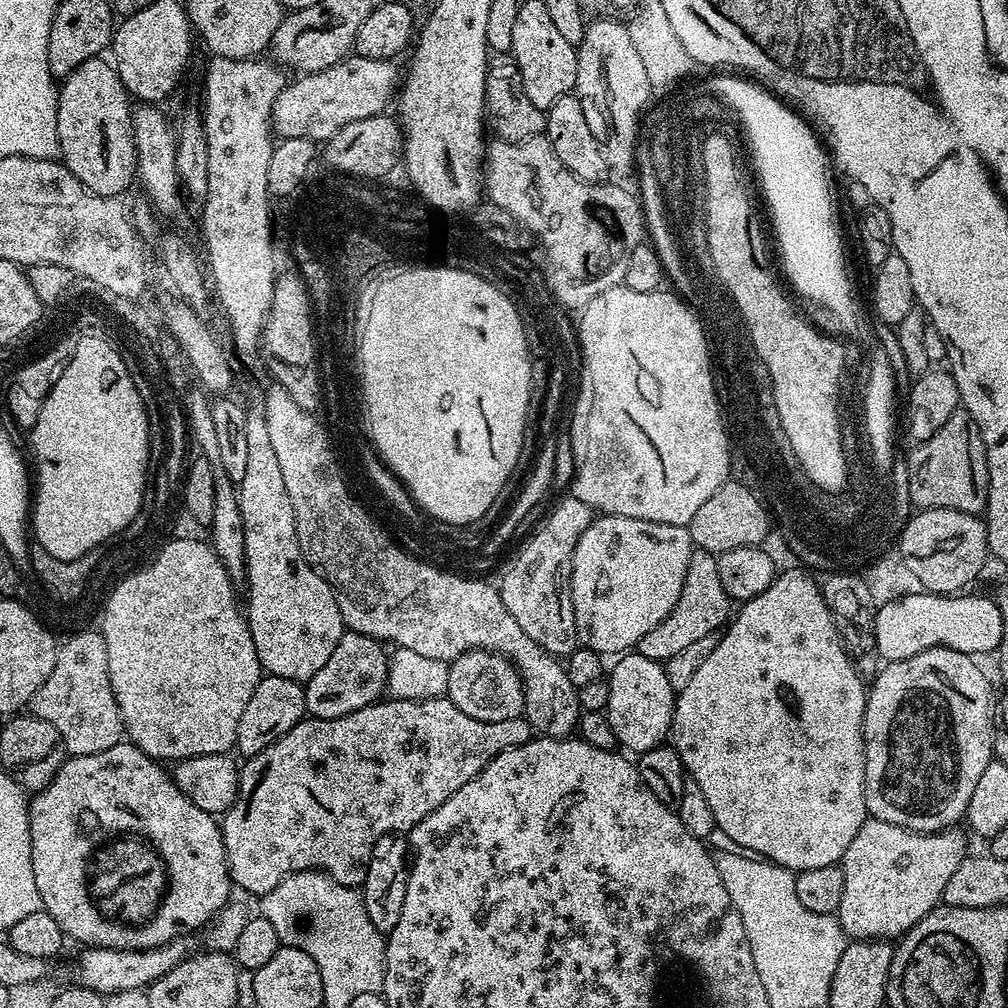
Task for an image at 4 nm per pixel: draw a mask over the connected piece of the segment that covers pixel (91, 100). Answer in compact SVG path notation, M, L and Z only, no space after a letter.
M105 60L82 62L59 85L56 101L59 159L94 194L119 197L137 179L132 133L134 108L122 78L118 78L115 67Z

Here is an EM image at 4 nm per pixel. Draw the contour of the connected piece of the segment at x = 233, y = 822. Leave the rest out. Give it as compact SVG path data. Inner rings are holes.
M435 696L429 700L381 698L375 704L366 706L362 710L354 710L342 718L299 720L294 730L282 734L282 738L278 738L278 742L274 742L271 748L247 757L243 761L244 764L239 765L240 789L236 794L235 802L228 807L227 812L223 813L220 824L231 883L235 887L237 884L242 891L253 892L254 897L261 898L268 891L274 890L280 880L292 872L315 869L318 872L327 872L342 886L359 889L366 878L366 869L368 869L368 861L372 858L372 849L380 843L383 836L411 832L413 826L425 820L438 806L442 806L442 802L446 802L450 794L462 790L462 786L466 786L466 782L473 780L495 756L502 754L502 750L522 746L528 740L533 739L533 736L533 730L523 715L506 718L502 722L482 722L462 714L462 710L458 710L458 706L454 706L454 702L444 696Z

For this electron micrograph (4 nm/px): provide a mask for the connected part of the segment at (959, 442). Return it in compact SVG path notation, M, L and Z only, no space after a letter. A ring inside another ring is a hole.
M957 410L946 418L946 426L929 440L917 443L906 471L909 498L917 509L945 508L963 512L983 513L988 506L988 467L986 450L978 426L970 414Z

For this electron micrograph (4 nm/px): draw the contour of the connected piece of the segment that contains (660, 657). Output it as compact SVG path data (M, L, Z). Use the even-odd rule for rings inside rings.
M693 551L690 558L690 566L686 570L686 582L682 582L682 594L670 610L670 614L642 642L638 642L635 651L643 654L651 660L665 662L674 658L674 654L679 654L682 649L706 634L711 632L719 633L730 620L730 601L726 590L722 590L722 578L718 578L718 566L716 556L710 552Z

